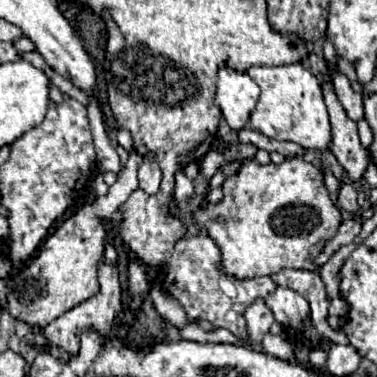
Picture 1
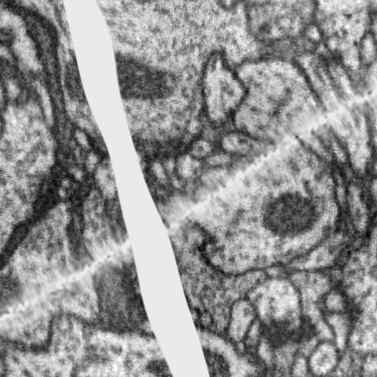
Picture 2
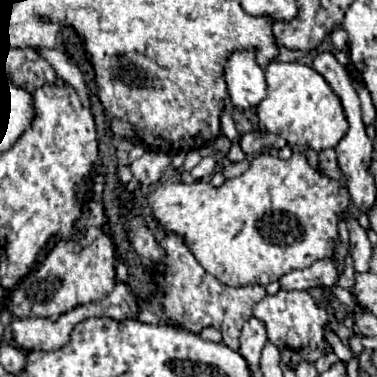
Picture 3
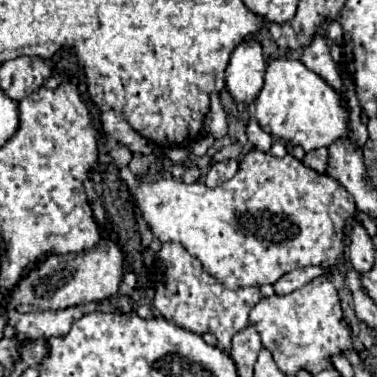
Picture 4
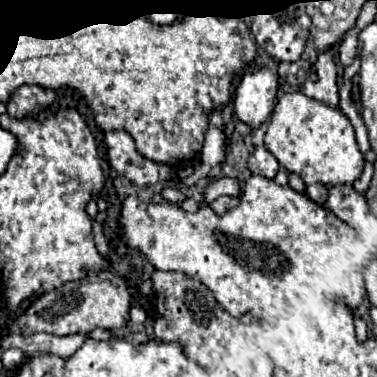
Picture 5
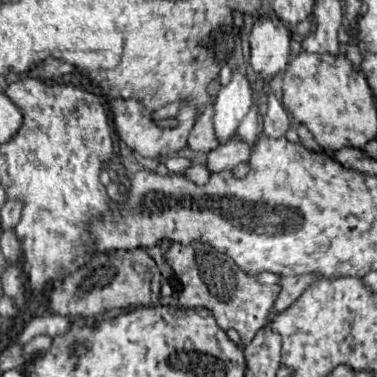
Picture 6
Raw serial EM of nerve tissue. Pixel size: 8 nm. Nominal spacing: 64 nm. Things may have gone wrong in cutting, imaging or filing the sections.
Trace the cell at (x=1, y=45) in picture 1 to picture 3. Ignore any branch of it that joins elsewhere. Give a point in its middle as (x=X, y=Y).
(x=25, y=67)

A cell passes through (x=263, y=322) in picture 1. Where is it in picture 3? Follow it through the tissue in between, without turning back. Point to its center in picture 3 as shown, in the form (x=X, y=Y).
(x=254, y=338)

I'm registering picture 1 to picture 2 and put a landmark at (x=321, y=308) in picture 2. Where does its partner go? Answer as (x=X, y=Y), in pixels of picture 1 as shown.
(x=331, y=314)

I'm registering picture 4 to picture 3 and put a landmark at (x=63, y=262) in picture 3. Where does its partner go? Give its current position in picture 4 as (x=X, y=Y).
(x=65, y=260)

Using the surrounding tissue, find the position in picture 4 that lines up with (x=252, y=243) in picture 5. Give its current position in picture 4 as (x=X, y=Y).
(x=248, y=212)

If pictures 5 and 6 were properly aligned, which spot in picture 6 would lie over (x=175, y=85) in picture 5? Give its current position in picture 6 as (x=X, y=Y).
(x=193, y=52)

